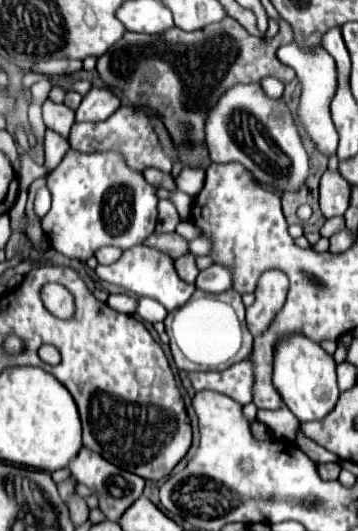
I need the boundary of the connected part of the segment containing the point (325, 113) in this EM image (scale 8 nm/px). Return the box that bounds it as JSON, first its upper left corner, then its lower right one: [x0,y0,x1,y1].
[277,42,339,156]

